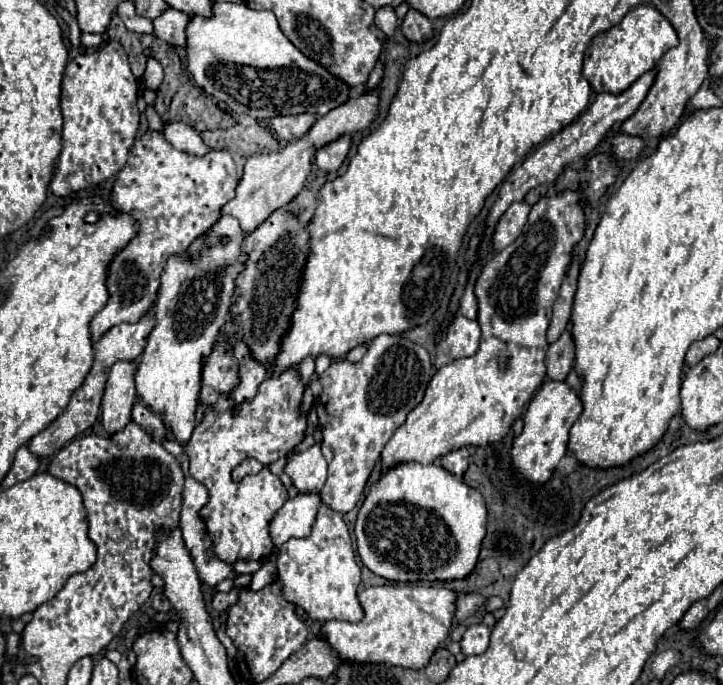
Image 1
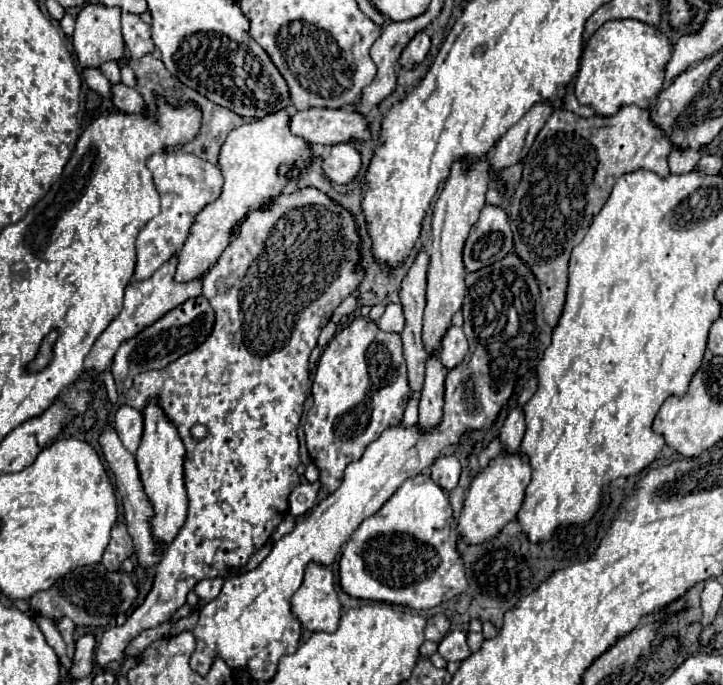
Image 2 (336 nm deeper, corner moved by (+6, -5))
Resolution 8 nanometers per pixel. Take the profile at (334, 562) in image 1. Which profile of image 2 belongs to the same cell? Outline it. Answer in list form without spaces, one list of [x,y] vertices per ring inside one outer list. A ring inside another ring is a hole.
[[[310,562],[304,582],[292,598],[292,610],[310,632],[334,632],[340,620],[340,600],[332,568]]]

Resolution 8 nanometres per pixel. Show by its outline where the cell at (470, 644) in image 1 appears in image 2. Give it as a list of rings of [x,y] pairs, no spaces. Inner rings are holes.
[[[452,630],[438,646],[438,654],[444,660],[452,660],[452,662],[462,662],[470,656],[470,648],[466,644],[466,632],[460,630]]]

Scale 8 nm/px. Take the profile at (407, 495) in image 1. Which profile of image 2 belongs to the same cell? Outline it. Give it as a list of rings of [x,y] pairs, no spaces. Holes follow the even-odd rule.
[[[426,474],[408,478],[348,540],[340,560],[342,590],[354,598],[402,604],[414,610],[428,610],[460,596],[466,592],[466,568],[450,534],[448,494]]]

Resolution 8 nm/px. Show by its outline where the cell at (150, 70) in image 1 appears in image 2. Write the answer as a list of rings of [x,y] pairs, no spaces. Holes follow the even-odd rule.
[[[122,14],[122,36],[126,42],[126,48],[130,50],[132,58],[138,60],[144,54],[154,52],[150,26],[136,14]]]

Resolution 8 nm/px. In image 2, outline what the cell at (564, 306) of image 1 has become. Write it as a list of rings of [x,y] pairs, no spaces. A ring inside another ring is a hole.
[[[624,106],[612,116],[592,116],[592,118],[582,118],[570,110],[556,110],[552,116],[546,120],[544,128],[538,132],[528,156],[524,158],[524,170],[522,170],[522,180],[516,186],[512,206],[510,206],[510,224],[514,232],[514,248],[516,254],[532,268],[540,292],[542,292],[542,304],[544,304],[544,318],[550,328],[556,328],[564,302],[566,302],[566,286],[568,286],[568,258],[574,246],[578,246],[590,224],[592,218],[602,210],[606,204],[612,186],[622,174],[646,168],[656,172],[658,176],[670,174],[668,168],[668,154],[672,150],[672,144],[654,124],[650,118],[650,108],[640,108],[640,106]]]

